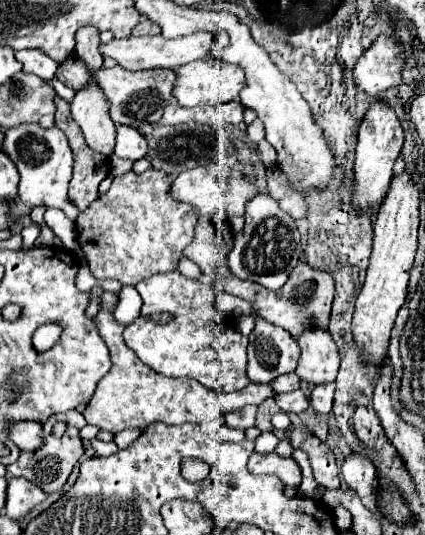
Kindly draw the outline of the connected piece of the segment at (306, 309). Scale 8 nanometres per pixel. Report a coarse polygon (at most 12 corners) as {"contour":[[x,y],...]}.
{"contour":[[305,262],[279,290],[233,278],[227,292],[297,338],[329,324],[333,280]]}

